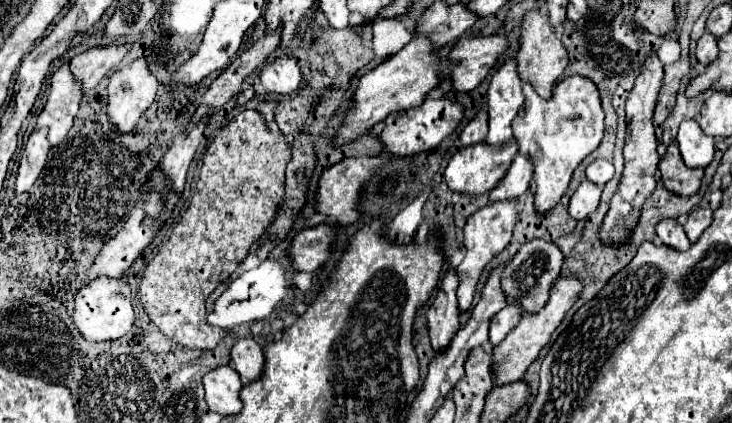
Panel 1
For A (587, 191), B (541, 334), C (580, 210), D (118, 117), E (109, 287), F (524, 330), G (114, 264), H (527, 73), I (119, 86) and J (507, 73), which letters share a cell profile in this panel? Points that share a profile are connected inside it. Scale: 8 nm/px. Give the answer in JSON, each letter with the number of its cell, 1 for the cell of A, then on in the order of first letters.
{"A":1,"B":2,"C":1,"D":3,"E":4,"F":2,"G":5,"H":6,"I":3,"J":7}

